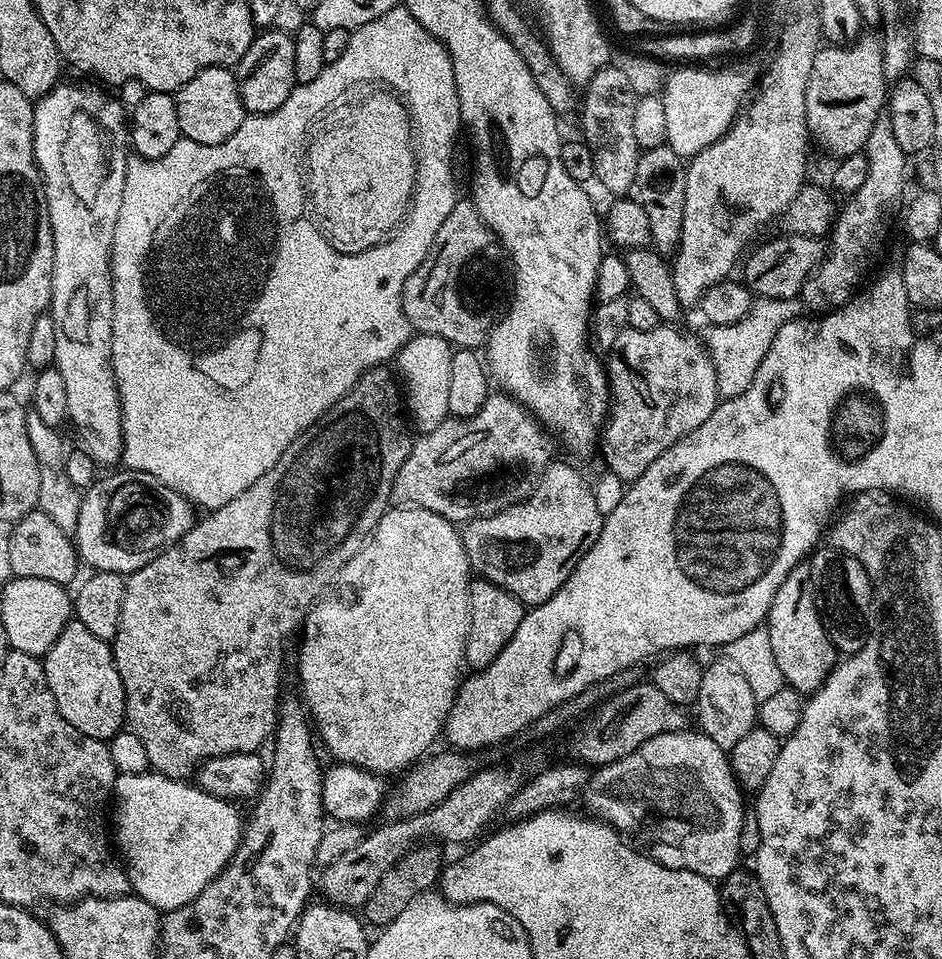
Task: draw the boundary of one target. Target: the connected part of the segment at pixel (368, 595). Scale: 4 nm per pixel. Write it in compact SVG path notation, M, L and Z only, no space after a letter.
M392 506L384 513L378 526L368 537L367 544L361 548L350 562L338 573L339 583L344 583L348 593L336 596L333 600L321 599L313 604L307 618L302 625L304 641L300 644L300 688L306 711L318 733L318 740L328 747L333 761L341 764L353 764L364 769L365 772L385 774L384 772L403 773L413 767L421 758L427 757L428 747L437 739L441 739L444 724L452 705L456 702L456 691L462 683L460 671L465 671L466 661L464 651L468 641L468 585L470 583L470 569L468 555L464 549L464 537L458 531L457 525L451 520L442 518L425 508L411 506Z

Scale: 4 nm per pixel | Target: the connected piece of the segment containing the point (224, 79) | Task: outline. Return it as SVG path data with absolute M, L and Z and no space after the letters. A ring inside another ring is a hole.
M203 68L190 82L174 92L178 110L180 135L185 140L203 144L221 144L242 126L245 118L244 103L238 94L236 74L232 68Z

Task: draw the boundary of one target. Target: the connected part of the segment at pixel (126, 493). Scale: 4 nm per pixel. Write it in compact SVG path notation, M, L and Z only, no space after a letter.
M112 470L109 476L101 475L83 489L78 510L78 522L74 533L76 554L89 569L97 572L119 572L131 574L146 566L158 554L162 554L174 542L181 540L192 529L198 519L197 509L191 500L170 490L158 478L145 472L131 470Z

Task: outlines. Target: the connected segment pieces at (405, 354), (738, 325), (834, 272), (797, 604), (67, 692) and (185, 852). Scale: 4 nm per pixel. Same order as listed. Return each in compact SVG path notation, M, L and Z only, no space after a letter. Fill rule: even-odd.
M419 333L409 337L396 355L396 363L400 370L399 375L404 389L404 402L406 410L412 416L411 423L419 430L426 433L437 429L449 415L449 402L447 393L450 391L450 358L453 349L451 344L438 335ZM404 378L404 380L403 380Z
M757 299L746 318L734 322L730 326L711 325L707 330L706 343L708 356L714 362L714 370L718 378L718 390L721 397L727 398L742 394L750 386L762 358L770 350L774 336L787 320L797 319L798 304L796 300L765 300Z
M880 115L874 130L870 130L870 138L866 138L862 151L868 159L866 182L862 182L854 195L847 197L845 204L848 205L839 209L830 229L832 241L827 241L824 261L809 274L804 284L802 304L804 300L805 306L813 308L816 311L813 313L816 314L827 314L842 307L869 279L868 271L888 240L891 220L895 216L897 219L906 200L904 179L908 176L909 157L902 146L898 146L898 141L894 138L894 126L890 126L888 115Z
M807 563L794 566L794 570L786 574L786 582L778 586L766 627L770 634L770 650L774 650L774 662L778 662L778 670L782 670L785 685L801 694L817 692L836 669L838 653L816 608L816 584Z
M73 619L58 634L58 642L43 656L46 682L58 710L70 726L88 742L107 742L126 724L124 719L124 687L118 678L118 666L112 657L112 645L102 638L94 638L82 622Z
M149 770L142 774L117 775L115 779L114 844L119 859L126 865L131 891L164 914L186 906L198 898L232 860L242 835L242 816L240 820L236 809L239 807L231 800L206 794L195 783L175 780L160 772Z

